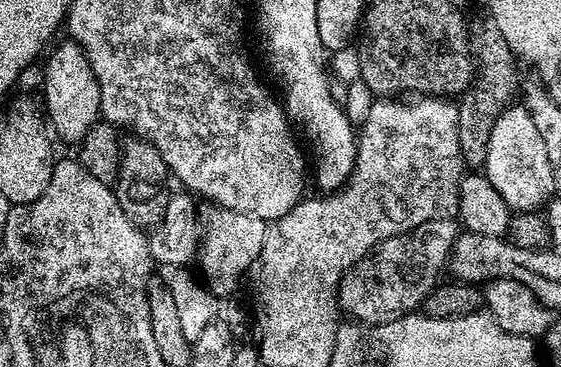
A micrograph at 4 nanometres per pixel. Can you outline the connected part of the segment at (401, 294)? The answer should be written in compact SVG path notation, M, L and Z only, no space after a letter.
M455 218L435 219L382 241L367 259L341 277L338 288L341 312L361 325L389 323L419 312L424 298L438 286L440 274L449 266L457 234Z

